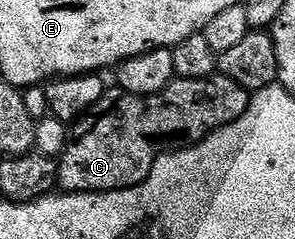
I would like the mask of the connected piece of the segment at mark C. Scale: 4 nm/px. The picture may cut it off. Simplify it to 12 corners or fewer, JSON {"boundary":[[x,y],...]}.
{"boundary":[[222,75],[104,95],[58,156],[63,193],[131,189],[165,147],[241,119]]}

